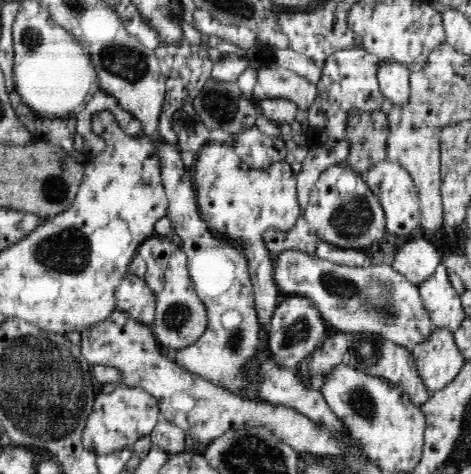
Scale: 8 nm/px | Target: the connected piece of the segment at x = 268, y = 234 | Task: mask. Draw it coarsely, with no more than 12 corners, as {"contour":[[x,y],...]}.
{"contour":[[301,214],[290,230],[268,229],[274,261],[284,250],[314,255],[319,238]]}

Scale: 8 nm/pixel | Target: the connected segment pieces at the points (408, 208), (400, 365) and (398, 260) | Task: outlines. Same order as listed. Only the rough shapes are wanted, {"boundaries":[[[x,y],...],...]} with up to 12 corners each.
{"boundaries":[[[386,158],[363,175],[389,233],[420,227],[410,173]],[[353,335],[347,363],[400,387],[414,405],[430,391],[411,351],[380,338]],[[430,237],[404,243],[394,270],[419,286],[441,261]]]}

